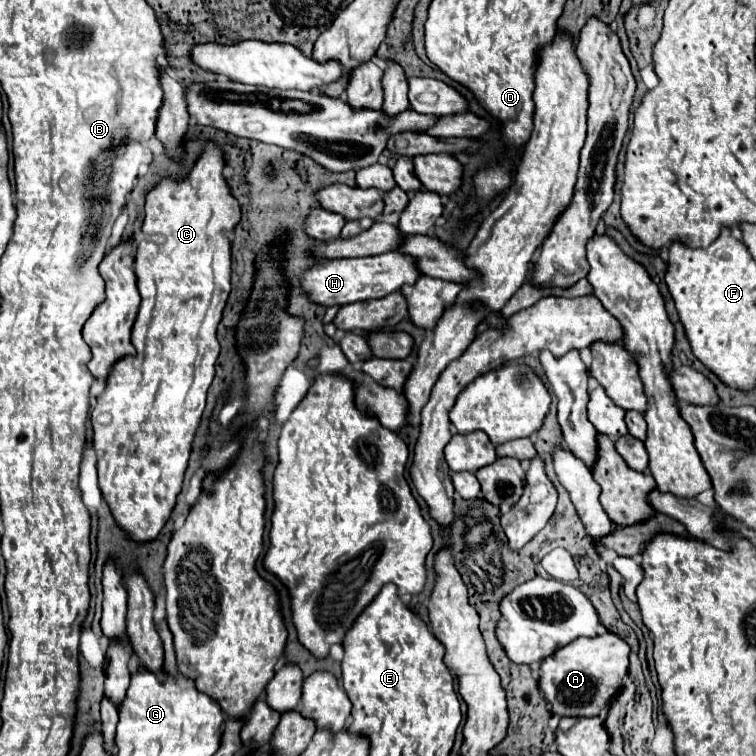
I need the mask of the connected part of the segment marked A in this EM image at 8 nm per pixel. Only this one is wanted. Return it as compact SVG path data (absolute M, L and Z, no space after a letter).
M605 631L595 637L579 637L565 647L559 647L551 657L541 661L539 689L547 703L553 705L553 713L567 717L595 717L609 705L619 691L629 667L629 649L615 633Z

